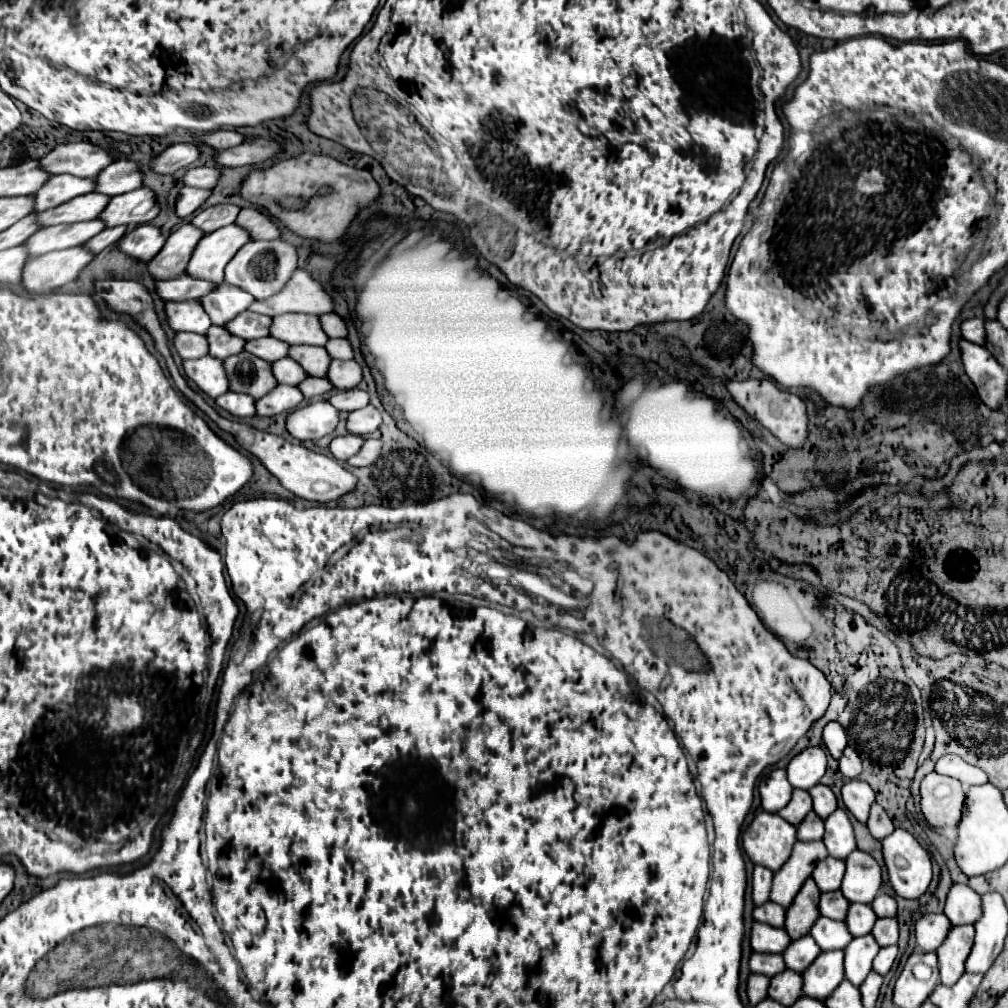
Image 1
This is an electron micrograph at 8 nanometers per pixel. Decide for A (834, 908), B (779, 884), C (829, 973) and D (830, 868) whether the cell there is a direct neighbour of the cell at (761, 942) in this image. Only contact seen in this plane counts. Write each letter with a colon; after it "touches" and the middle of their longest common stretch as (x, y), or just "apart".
A: apart
B: apart
C: apart
D: apart

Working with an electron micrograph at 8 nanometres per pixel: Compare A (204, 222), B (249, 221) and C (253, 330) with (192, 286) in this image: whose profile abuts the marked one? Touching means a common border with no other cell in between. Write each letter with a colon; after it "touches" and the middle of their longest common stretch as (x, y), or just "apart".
A: apart
B: apart
C: apart

